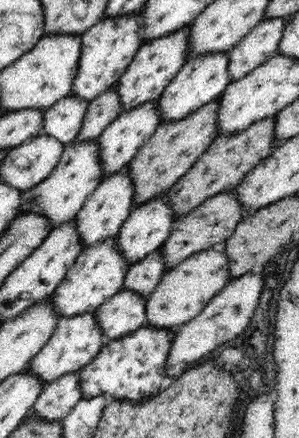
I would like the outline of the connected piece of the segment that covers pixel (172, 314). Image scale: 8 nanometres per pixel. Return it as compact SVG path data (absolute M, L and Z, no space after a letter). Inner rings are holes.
M224 243L186 257L163 275L147 298L147 326L174 329L194 319L199 312L232 280L231 262Z

